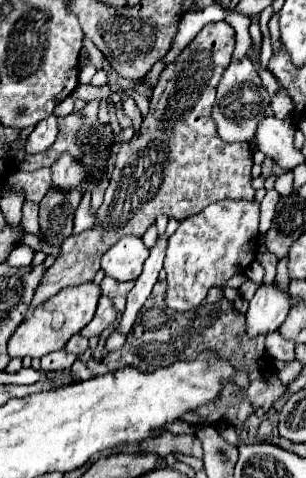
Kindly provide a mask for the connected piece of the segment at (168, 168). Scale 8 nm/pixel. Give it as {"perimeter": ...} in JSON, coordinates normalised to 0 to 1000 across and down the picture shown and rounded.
{"perimeter":[[[742,44],[676,48],[644,69],[644,77],[605,98],[605,107],[585,115],[585,123],[533,144],[520,174],[500,182],[493,232],[467,249],[461,278],[448,287],[435,287],[422,299],[402,299],[376,328],[376,349],[363,358],[363,383],[356,383],[356,391],[343,400],[343,416],[317,441],[324,471],[291,483],[271,483],[258,492],[232,492],[206,504],[206,529],[180,546],[180,554],[154,563],[141,592],[114,609],[95,655],[114,646],[114,638],[186,617],[199,605],[304,588],[310,571],[330,559],[337,529],[356,525],[408,492],[461,496],[480,483],[480,475],[493,467],[507,467],[507,454],[520,446],[539,446],[539,450],[592,462],[618,450],[663,441],[676,429],[722,421],[722,416],[820,421],[833,412],[833,395],[820,391],[827,316],[820,316],[814,299],[735,299],[729,291],[716,291],[709,266],[690,245],[703,190],[709,190],[709,178],[722,169],[735,140],[755,128],[761,98],[768,98],[768,65]]]}

